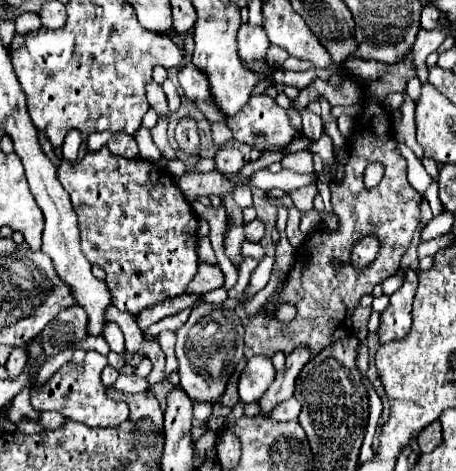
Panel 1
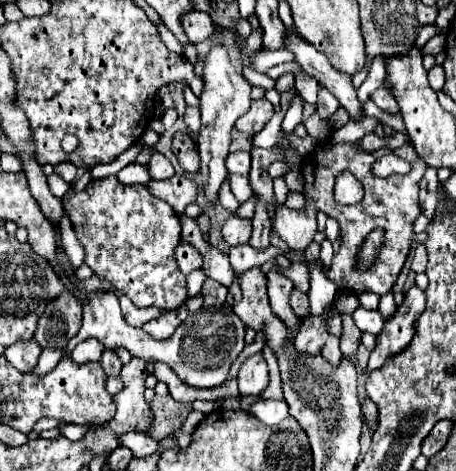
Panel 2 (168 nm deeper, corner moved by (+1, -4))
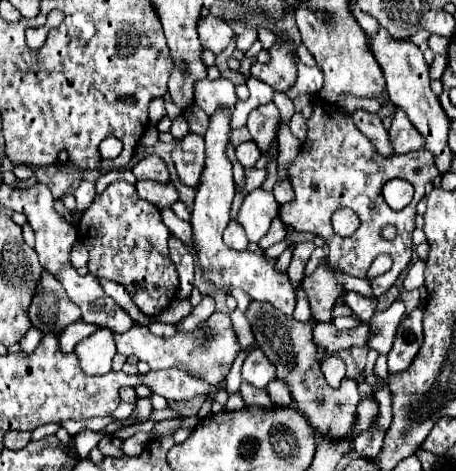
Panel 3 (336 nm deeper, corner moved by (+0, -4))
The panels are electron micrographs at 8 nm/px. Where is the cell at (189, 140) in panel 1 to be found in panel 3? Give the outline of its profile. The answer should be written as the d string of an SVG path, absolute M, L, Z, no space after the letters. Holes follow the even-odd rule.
M190 132L184 140L178 140L172 150L172 160L182 184L198 188L204 170L204 136Z

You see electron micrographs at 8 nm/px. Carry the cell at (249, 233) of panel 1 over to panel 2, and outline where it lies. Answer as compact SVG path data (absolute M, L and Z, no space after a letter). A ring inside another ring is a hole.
M231 216L223 226L223 240L231 246L247 244L251 238L251 222L239 216Z

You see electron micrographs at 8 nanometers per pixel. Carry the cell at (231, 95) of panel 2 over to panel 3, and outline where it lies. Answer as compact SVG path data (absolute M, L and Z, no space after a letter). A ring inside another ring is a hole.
M218 110L214 116L210 116L210 126L204 136L206 140L206 168L202 182L196 192L190 224L192 224L192 236L194 236L194 250L198 258L198 266L202 270L204 280L224 294L228 294L232 288L242 288L252 300L268 302L286 316L292 316L296 306L296 296L292 290L292 284L288 280L286 272L278 272L274 262L268 262L264 258L264 250L256 250L254 258L248 250L238 252L232 248L226 248L222 242L222 228L230 222L230 206L232 198L236 194L236 184L232 178L232 164L226 158L226 146L230 142L230 112Z

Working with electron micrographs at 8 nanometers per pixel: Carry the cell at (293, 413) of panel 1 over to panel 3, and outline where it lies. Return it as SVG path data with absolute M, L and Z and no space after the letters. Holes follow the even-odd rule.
M254 348L242 366L242 380L256 386L256 388L266 388L268 382L276 378L276 368L272 368L272 362L264 356L260 348Z

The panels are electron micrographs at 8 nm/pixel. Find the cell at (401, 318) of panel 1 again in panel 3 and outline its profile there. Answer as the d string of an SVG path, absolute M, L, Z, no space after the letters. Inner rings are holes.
M418 306L412 314L408 314L400 322L400 326L396 330L394 346L388 354L390 374L398 374L398 372L408 370L408 366L416 358L422 342L424 342L424 336L422 336L422 308Z

